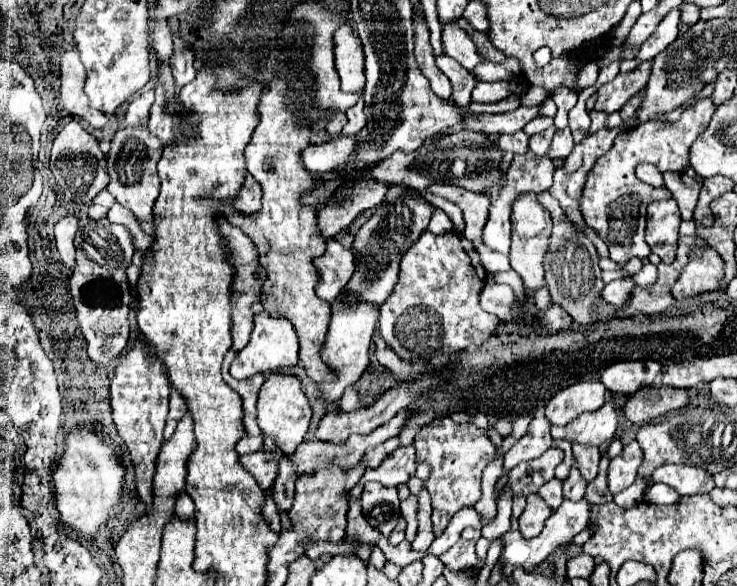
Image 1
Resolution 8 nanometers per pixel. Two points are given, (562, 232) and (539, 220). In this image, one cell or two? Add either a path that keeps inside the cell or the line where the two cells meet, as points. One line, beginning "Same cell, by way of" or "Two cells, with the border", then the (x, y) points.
Two cells, with the border (537, 195), (538, 202), (550, 213), (553, 222), (553, 228), (549, 237), (549, 247), (547, 247), (543, 263), (545, 285)

